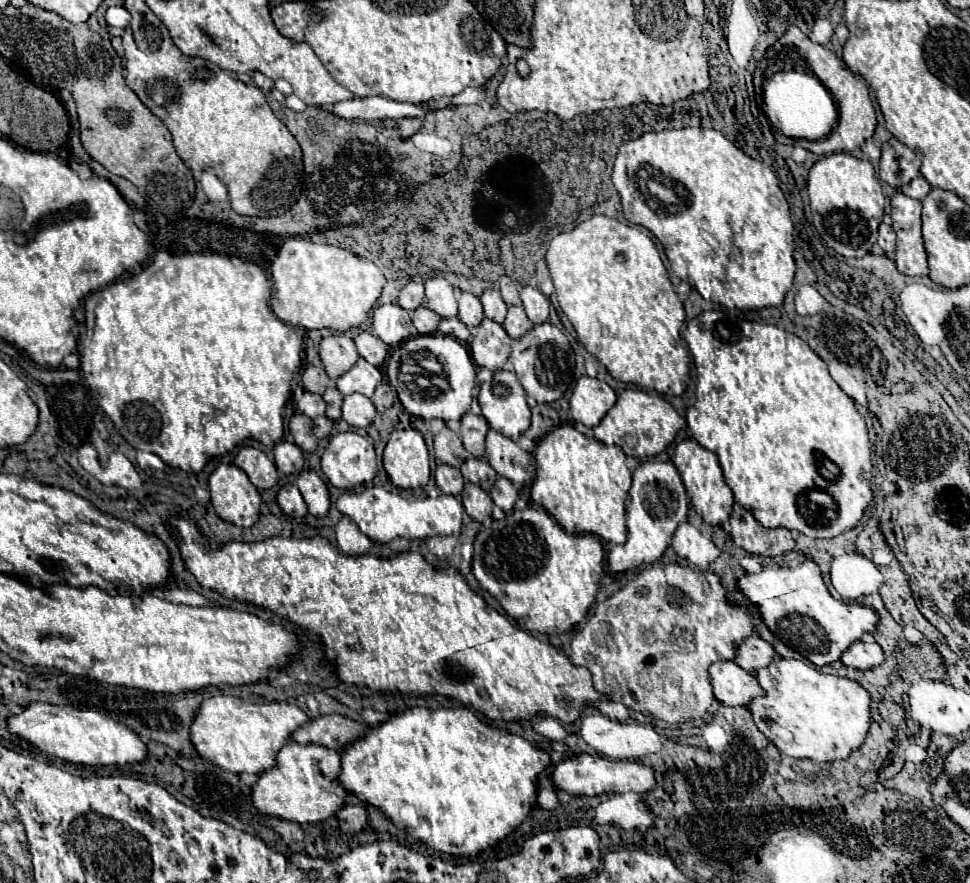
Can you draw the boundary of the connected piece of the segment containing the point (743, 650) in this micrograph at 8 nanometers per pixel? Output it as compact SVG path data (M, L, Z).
M752 635L748 639L744 639L738 647L738 655L736 655L736 663L744 669L748 669L750 673L756 673L758 669L768 667L772 661L776 659L776 651L770 643L766 643L764 639L760 639L758 635Z

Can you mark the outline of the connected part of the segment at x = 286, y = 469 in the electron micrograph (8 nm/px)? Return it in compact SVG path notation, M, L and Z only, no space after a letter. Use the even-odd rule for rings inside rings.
M280 441L274 447L274 463L276 463L276 469L284 475L298 475L304 467L304 455L298 445Z

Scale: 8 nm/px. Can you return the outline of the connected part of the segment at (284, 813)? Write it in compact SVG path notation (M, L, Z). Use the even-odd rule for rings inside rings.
M288 741L276 753L276 765L260 773L252 787L252 801L264 815L282 817L296 823L318 823L334 815L344 805L346 791L338 783L340 755L334 749L322 745L300 745Z

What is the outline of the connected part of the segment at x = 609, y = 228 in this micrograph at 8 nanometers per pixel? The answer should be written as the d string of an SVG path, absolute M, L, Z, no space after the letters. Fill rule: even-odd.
M594 215L578 227L562 231L546 246L549 246L546 264L556 287L558 303L584 349L592 353L616 381L654 389L662 395L682 395L690 379L690 359L680 337L686 315L680 297L672 291L668 271L650 235L612 217Z

